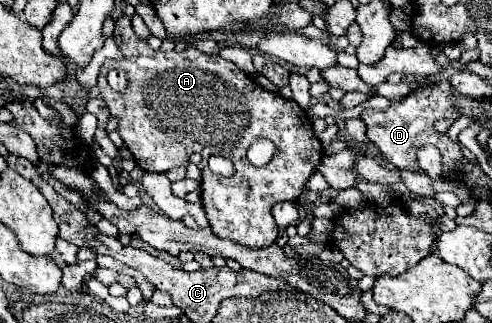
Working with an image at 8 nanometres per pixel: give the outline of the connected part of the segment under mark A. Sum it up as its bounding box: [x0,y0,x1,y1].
[89,21,323,249]

